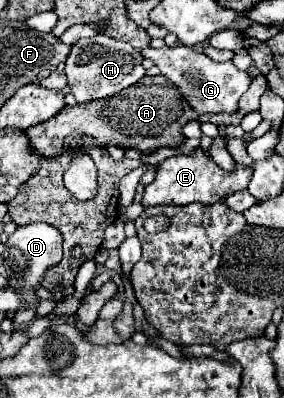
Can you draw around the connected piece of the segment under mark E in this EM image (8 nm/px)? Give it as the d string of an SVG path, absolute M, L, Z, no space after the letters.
M201 148L195 150L193 156L171 156L167 158L161 166L159 166L159 172L155 176L155 180L145 186L145 192L143 192L143 200L141 204L147 208L147 206L185 206L185 204L191 204L191 202L201 202L201 204L215 204L219 200L225 200L227 196L247 188L247 182L253 174L253 168L249 166L241 166L237 164L235 172L223 172L213 160L211 156L203 154Z

